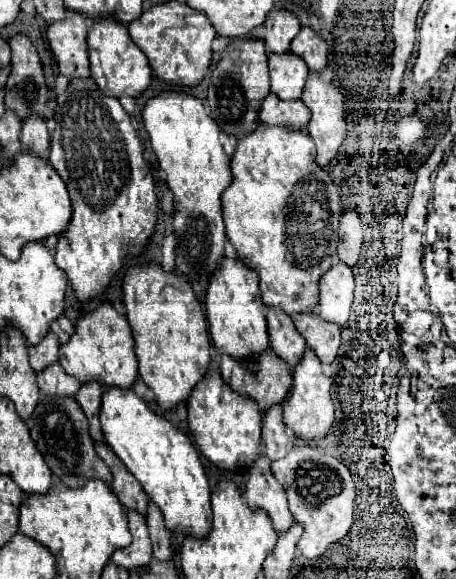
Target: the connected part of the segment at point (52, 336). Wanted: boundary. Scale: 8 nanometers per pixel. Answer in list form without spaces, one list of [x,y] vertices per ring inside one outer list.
[[[50,329],[48,335],[38,345],[28,345],[28,357],[34,371],[44,369],[46,365],[58,361],[58,345],[60,339],[56,335],[56,329]]]

